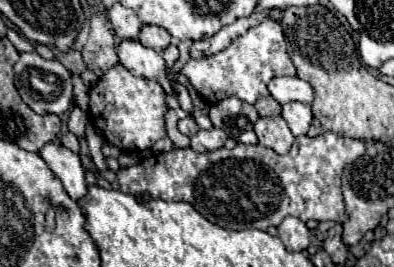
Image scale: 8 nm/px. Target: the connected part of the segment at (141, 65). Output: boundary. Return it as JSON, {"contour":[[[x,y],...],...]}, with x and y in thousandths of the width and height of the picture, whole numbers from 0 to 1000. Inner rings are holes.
{"contour":[[[312,150],[297,172],[297,202],[302,202],[302,232],[338,285],[393,300],[414,322],[419,345],[434,352],[434,315],[424,300],[424,240],[419,240],[419,225],[404,195],[393,195],[383,180],[368,180],[348,150]]]}

